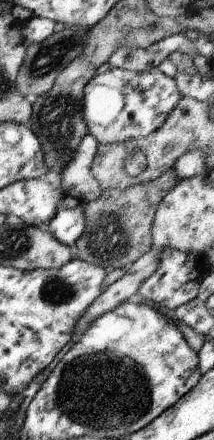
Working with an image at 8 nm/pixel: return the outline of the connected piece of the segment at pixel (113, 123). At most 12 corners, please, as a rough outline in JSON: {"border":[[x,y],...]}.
{"border":[[157,67],[112,68],[84,88],[102,144],[158,130],[182,95]]}

